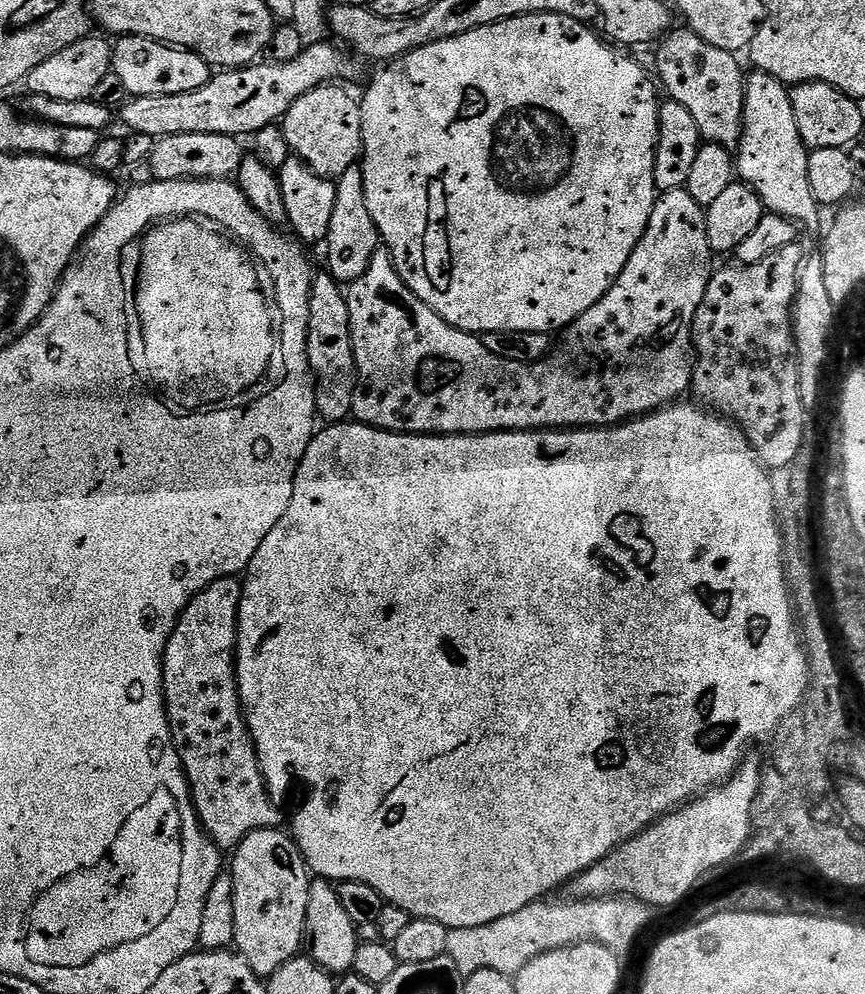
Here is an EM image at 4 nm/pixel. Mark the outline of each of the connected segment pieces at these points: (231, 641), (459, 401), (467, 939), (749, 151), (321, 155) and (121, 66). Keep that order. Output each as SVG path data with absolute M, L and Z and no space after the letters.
M235 576L210 582L210 586L199 592L177 616L176 629L164 647L164 709L168 715L172 744L184 768L188 791L192 794L192 807L196 809L204 835L221 850L236 849L249 832L260 828L280 828L282 824L279 810L272 805L270 789L264 783L264 772L256 757L248 724L244 721L240 692L236 689L236 619L241 587L241 581Z
M687 187L675 188L669 192L660 192L656 197L656 205L650 214L650 222L646 226L646 234L642 234L642 238L638 242L638 246L634 246L634 254L630 254L630 262L626 262L626 270L622 270L622 274L618 274L618 282L614 282L614 286L608 293L598 302L594 302L594 306L590 306L590 310L586 310L586 314L582 314L573 324L568 325L559 333L558 343L553 347L552 351L544 357L543 360L534 362L533 364L519 364L518 362L506 362L506 358L498 358L498 354L490 354L490 350L486 350L483 339L479 335L463 332L454 326L447 324L442 317L434 310L430 310L430 306L426 306L411 292L409 288L402 282L402 278L396 272L395 266L392 264L392 257L388 254L388 249L381 246L376 249L374 258L370 262L370 266L366 270L366 274L362 274L362 278L353 280L347 285L346 295L348 298L348 309L350 310L350 334L352 335L352 345L354 346L354 358L356 359L356 374L359 380L359 387L356 389L356 397L352 403L352 416L361 424L368 424L371 428L380 428L384 432L403 432L405 434L423 434L426 436L483 436L485 432L534 432L537 430L571 430L574 428L610 428L618 424L634 420L642 416L648 415L650 412L658 412L661 408L668 407L669 404L679 401L680 396L686 393L692 386L692 369L694 367L694 349L692 347L692 323L694 322L694 314L698 314L698 306L702 306L702 294L706 294L706 286L710 282L714 271L714 253L710 242L706 238L706 222L708 217L706 210L698 202L694 202L694 198L690 198Z
M609 896L602 900L578 900L575 898L568 898L565 904L548 904L549 902L537 902L526 906L522 910L518 910L514 914L506 914L506 918L498 918L498 922L486 922L486 926L470 926L469 928L454 928L449 931L446 938L446 955L452 959L454 966L458 966L461 977L467 978L473 976L478 970L498 970L498 974L506 974L510 977L515 977L516 973L521 972L528 963L534 958L538 958L544 952L553 952L559 948L568 948L572 944L582 944L591 942L594 944L601 944L607 948L612 949L613 952L623 953L623 948L628 948L636 940L636 935L643 930L648 924L648 912L650 912L649 905L645 904L643 900L633 900L623 896Z
M759 70L753 73L745 81L743 126L734 160L737 175L755 190L768 212L814 230L820 222L820 205L810 190L810 150L798 134L791 91L772 75Z
M321 86L302 94L302 98L298 98L298 102L294 102L294 106L290 106L290 110L282 121L291 155L297 160L303 160L312 172L329 178L338 178L342 174L346 174L346 170L354 167L361 155L364 143L364 135L360 133L362 118L357 97L352 97L344 88L336 87L340 86Z
M121 36L112 44L112 72L122 78L122 86L126 86L129 97L157 96L158 94L190 94L190 90L202 90L206 82L214 75L213 65L207 64L197 52L185 48L173 48L171 44L163 44L145 36Z

